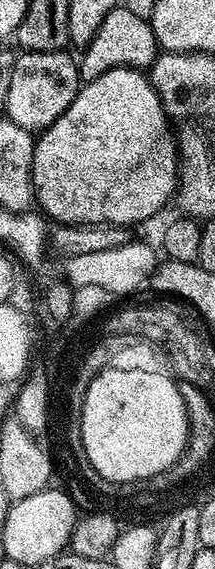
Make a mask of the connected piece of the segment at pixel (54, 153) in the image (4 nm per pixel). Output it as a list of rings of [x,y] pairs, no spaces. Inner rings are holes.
[[[132,66],[103,72],[95,80],[84,83],[75,100],[33,144],[33,197],[40,213],[54,223],[111,224],[136,227],[136,222],[153,218],[177,193],[179,155],[177,140],[165,117],[159,96],[148,77]]]

